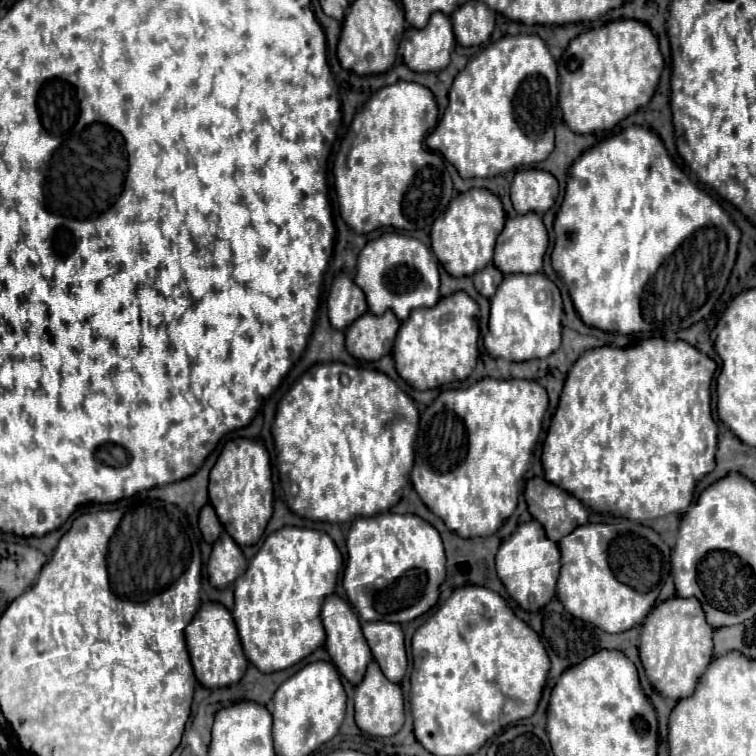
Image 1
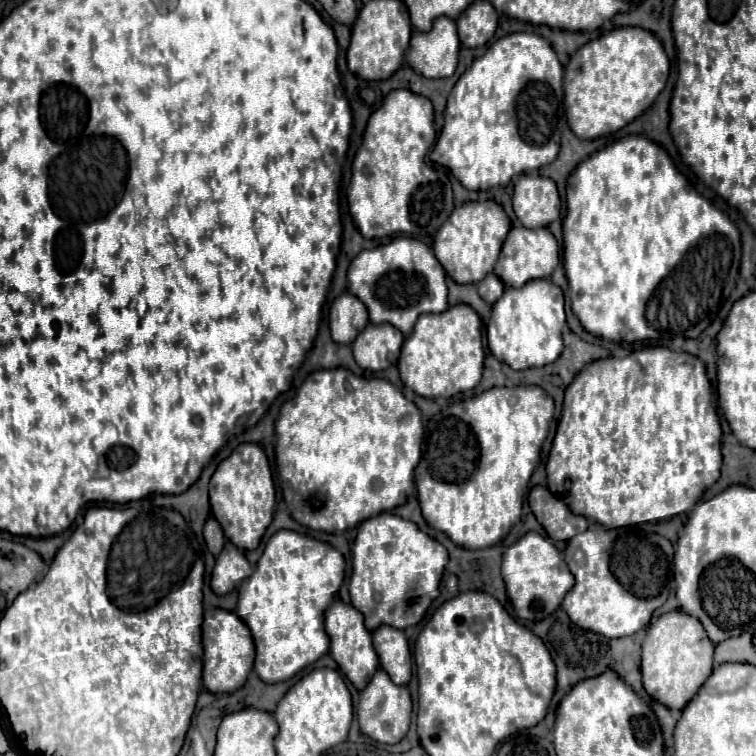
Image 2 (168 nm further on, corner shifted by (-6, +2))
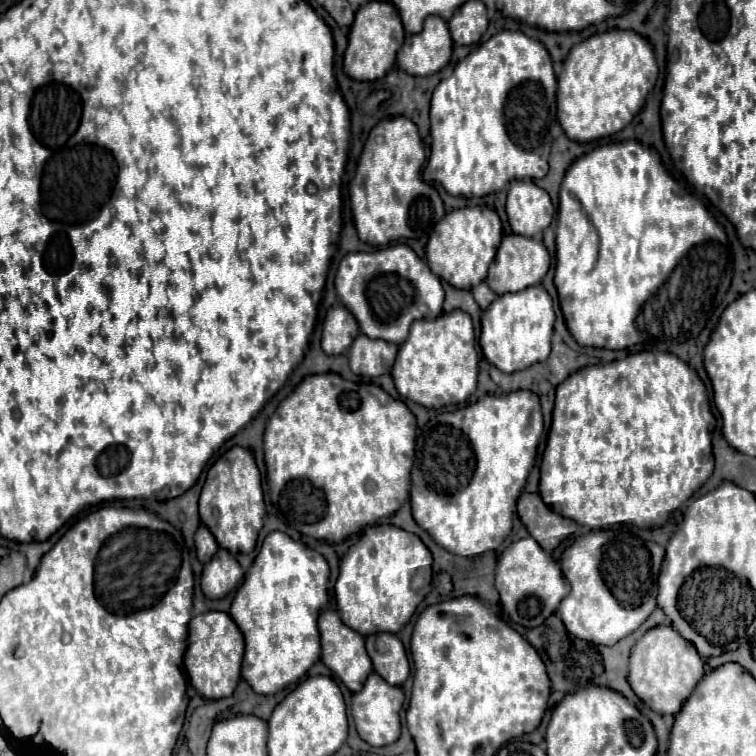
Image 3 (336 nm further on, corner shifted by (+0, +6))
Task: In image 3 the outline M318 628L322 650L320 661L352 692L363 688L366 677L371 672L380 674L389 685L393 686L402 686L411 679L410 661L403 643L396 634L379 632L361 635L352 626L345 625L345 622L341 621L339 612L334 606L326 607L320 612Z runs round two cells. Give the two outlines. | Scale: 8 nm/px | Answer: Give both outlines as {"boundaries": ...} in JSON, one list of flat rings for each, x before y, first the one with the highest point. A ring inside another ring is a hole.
{"boundaries":[[[334,606,326,607,320,612,318,628,322,650,320,661,347,686,347,689,352,692,360,691,366,682,366,677,374,672,367,654,364,635,357,633,352,626,345,625]],[[379,632,364,636,374,673,393,686,402,686,412,675,403,643,394,633]]]}

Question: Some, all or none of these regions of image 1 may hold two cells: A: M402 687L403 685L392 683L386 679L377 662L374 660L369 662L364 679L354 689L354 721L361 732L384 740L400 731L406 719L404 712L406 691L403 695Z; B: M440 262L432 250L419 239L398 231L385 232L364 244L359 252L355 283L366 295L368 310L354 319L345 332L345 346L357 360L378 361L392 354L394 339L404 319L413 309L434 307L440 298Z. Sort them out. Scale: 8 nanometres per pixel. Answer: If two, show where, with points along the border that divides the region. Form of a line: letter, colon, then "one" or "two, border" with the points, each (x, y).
A: one
B: two, border (368, 310), (380, 314), (389, 309), (401, 321)

